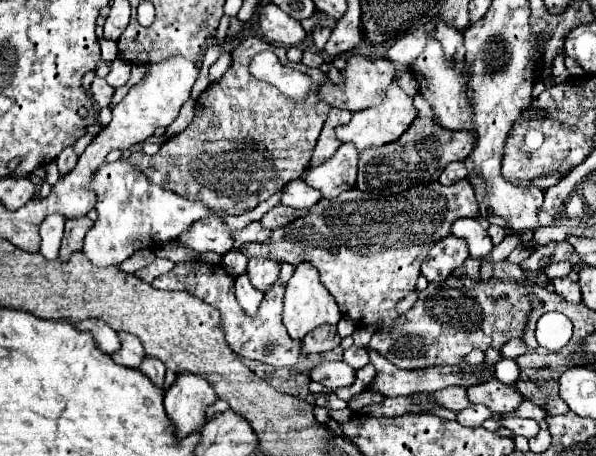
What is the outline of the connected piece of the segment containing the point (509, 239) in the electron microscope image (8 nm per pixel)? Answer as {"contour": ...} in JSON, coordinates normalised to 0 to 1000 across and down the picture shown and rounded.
{"contour":[[[861,507],[857,515],[851,515],[837,537],[831,537],[827,542],[827,550],[814,564],[814,568],[820,568],[820,572],[827,572],[827,577],[834,577],[834,572],[847,572],[851,564],[854,564],[854,555],[871,537],[871,511],[881,511],[881,507]]]}

